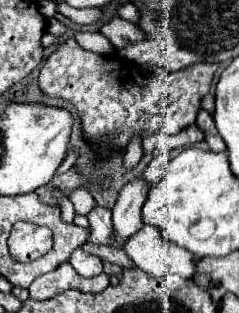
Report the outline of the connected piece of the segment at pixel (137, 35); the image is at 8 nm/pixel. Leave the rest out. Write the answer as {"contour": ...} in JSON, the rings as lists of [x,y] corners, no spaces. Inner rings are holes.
{"contour":[[[112,17],[106,25],[102,25],[102,35],[106,35],[116,49],[126,47],[132,41],[140,41],[144,37],[142,29],[122,17]]]}

